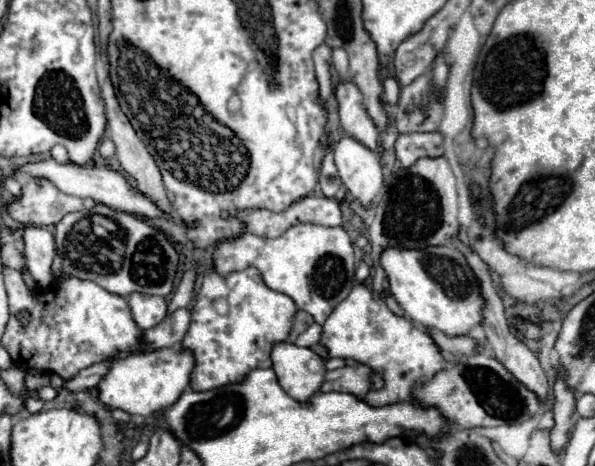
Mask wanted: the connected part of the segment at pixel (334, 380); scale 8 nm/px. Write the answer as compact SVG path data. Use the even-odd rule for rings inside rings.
M358 364L356 368L344 366L338 370L330 370L330 372L326 372L320 392L332 392L332 390L352 392L352 394L364 398L364 392L370 390L370 382L368 382L370 374L372 374L372 370L364 364Z

